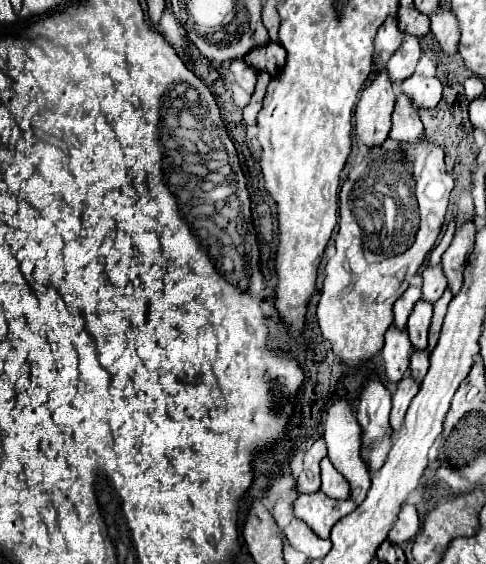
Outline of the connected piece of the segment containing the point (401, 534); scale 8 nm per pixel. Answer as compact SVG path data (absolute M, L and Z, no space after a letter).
M402 504L400 514L392 530L388 532L388 542L394 546L402 546L404 542L416 538L420 532L420 518L412 504Z

